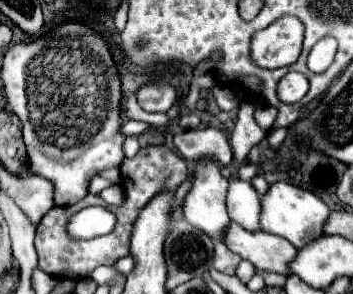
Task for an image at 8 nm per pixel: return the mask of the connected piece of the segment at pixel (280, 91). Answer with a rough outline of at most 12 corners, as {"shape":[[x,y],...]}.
{"shape":[[287,73],[277,85],[281,103],[305,97],[309,81],[303,73]]}

